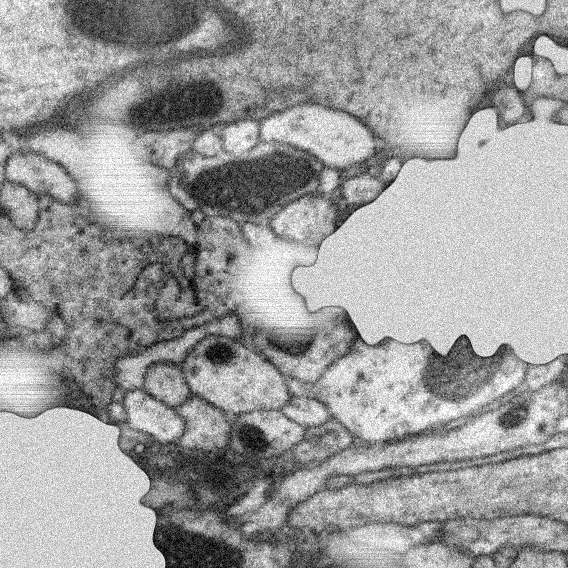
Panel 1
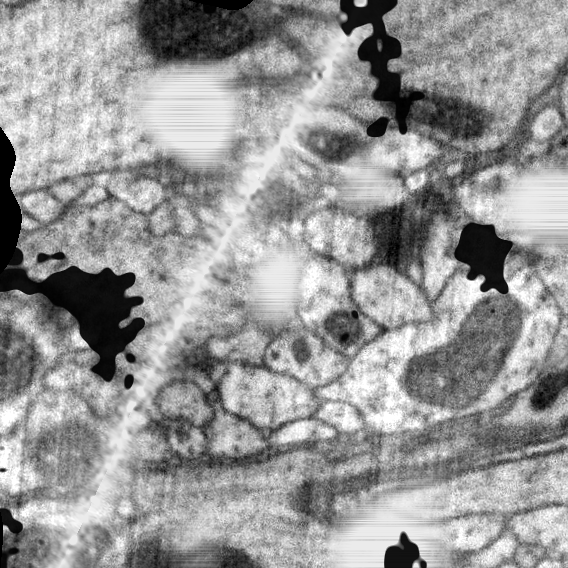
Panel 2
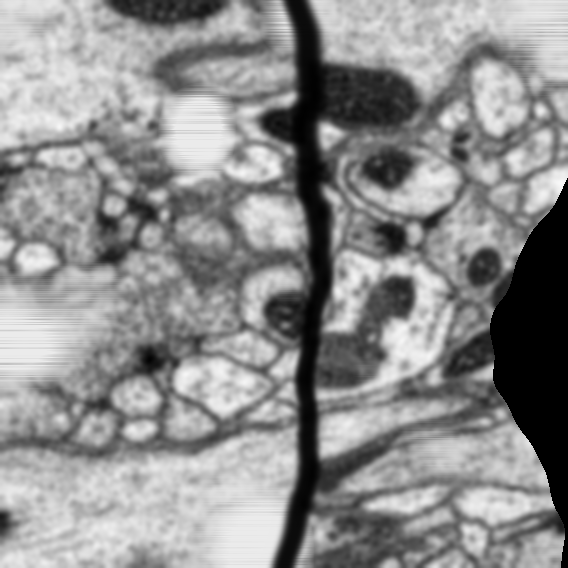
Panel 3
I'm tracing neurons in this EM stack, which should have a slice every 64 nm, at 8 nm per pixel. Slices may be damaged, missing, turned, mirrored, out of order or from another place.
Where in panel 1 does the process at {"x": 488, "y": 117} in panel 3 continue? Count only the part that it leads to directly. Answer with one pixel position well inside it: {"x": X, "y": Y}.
{"x": 548, "y": 83}

